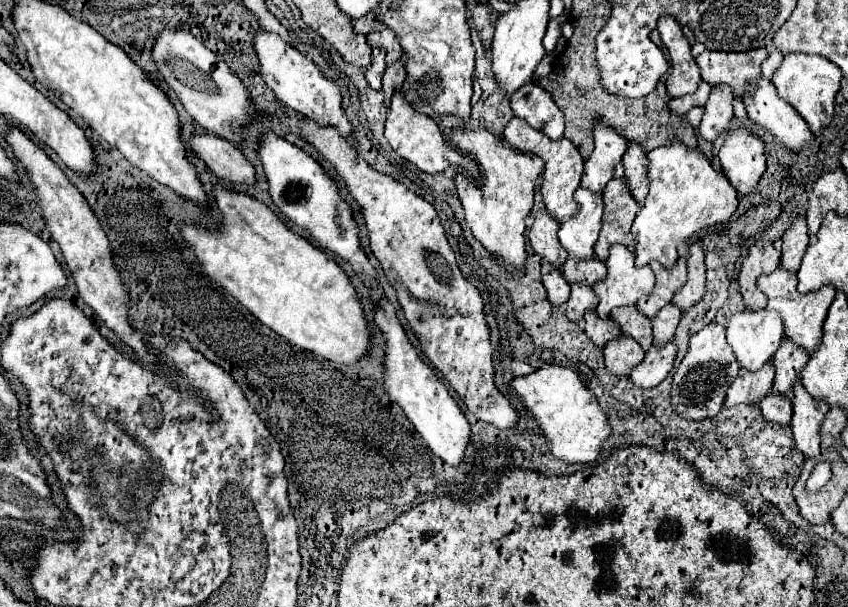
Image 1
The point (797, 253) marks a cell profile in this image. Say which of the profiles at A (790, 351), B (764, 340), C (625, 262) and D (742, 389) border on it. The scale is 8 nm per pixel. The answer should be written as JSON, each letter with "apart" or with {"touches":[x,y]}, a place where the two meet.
{"A":"apart","B":"apart","C":"apart","D":"apart"}

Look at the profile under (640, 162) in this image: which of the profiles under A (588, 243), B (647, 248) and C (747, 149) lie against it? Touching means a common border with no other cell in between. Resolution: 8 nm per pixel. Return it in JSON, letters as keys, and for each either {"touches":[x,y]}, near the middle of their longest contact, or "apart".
{"A":"apart","B":{"touches":[648,178]},"C":"apart"}

